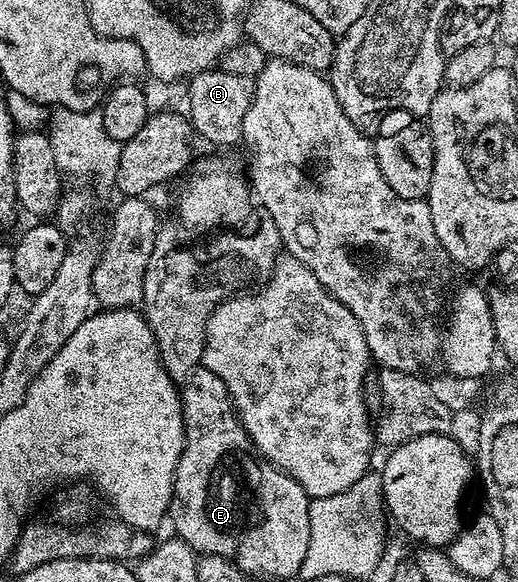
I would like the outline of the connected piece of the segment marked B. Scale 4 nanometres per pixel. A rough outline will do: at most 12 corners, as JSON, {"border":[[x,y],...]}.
{"border":[[220,68],[188,79],[198,139],[241,142],[254,79]]}

